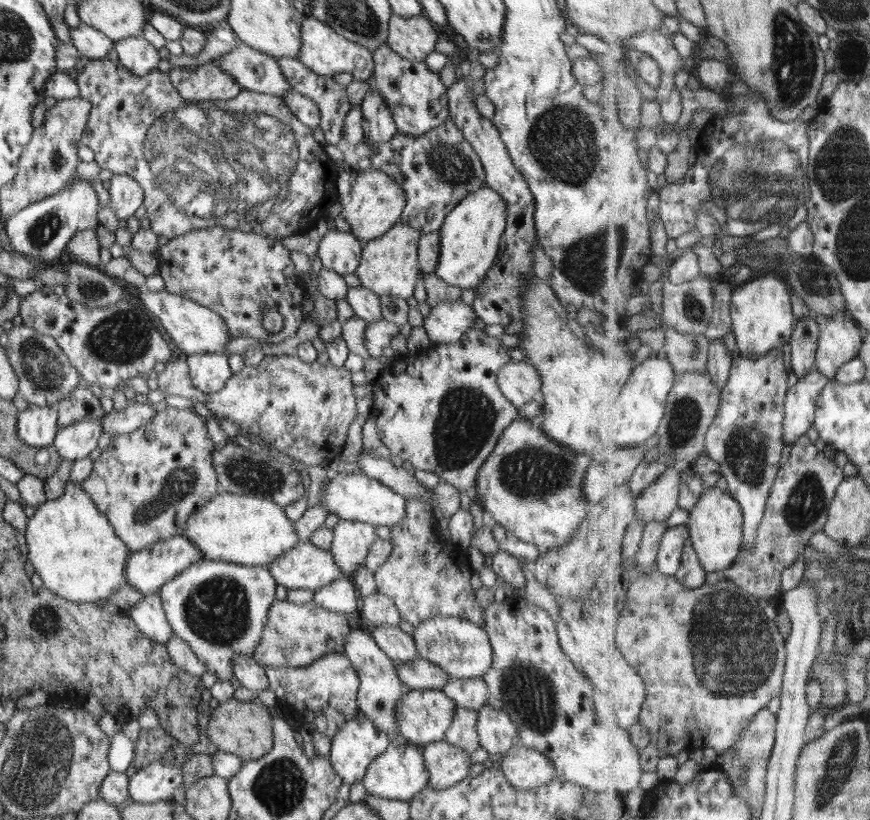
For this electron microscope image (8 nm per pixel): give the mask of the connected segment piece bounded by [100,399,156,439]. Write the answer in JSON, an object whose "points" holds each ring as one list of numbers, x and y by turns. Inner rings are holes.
{"points":[[144,399,132,401,123,410,119,412,112,410,102,416,100,420,102,434,110,434,112,439,130,434,150,423,154,416,156,416,156,406]]}

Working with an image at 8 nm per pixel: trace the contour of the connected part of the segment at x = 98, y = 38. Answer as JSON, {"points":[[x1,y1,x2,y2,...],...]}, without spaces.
{"points":[[82,22,70,31,70,36,71,43,78,49,80,56,92,61,107,58,114,44,114,41,103,32]]}

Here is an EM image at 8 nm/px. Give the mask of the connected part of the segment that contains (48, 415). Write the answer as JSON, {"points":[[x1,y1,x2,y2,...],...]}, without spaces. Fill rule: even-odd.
{"points":[[30,405,18,414,17,436,30,447,50,448,59,430,55,406]]}

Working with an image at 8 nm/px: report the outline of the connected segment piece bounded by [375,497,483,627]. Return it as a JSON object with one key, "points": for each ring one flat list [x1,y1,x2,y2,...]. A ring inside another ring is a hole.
{"points":[[407,498,407,515,400,523,390,527,390,544,392,555,375,572,377,591,389,596,397,606,401,617,416,626,428,617,434,616,459,616,468,619,471,623,483,626,483,608,476,601,475,590,472,589,470,578,473,573,468,566,468,557,455,544,448,544,438,536,432,524,432,506,423,498]]}

